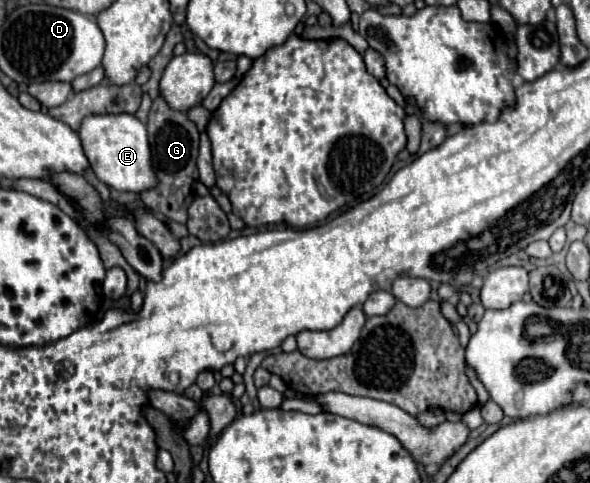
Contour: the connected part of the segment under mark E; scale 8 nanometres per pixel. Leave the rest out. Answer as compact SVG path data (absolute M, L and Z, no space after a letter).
M89 115L79 129L79 139L93 173L105 185L121 193L141 193L143 189L155 187L147 127L135 115Z

